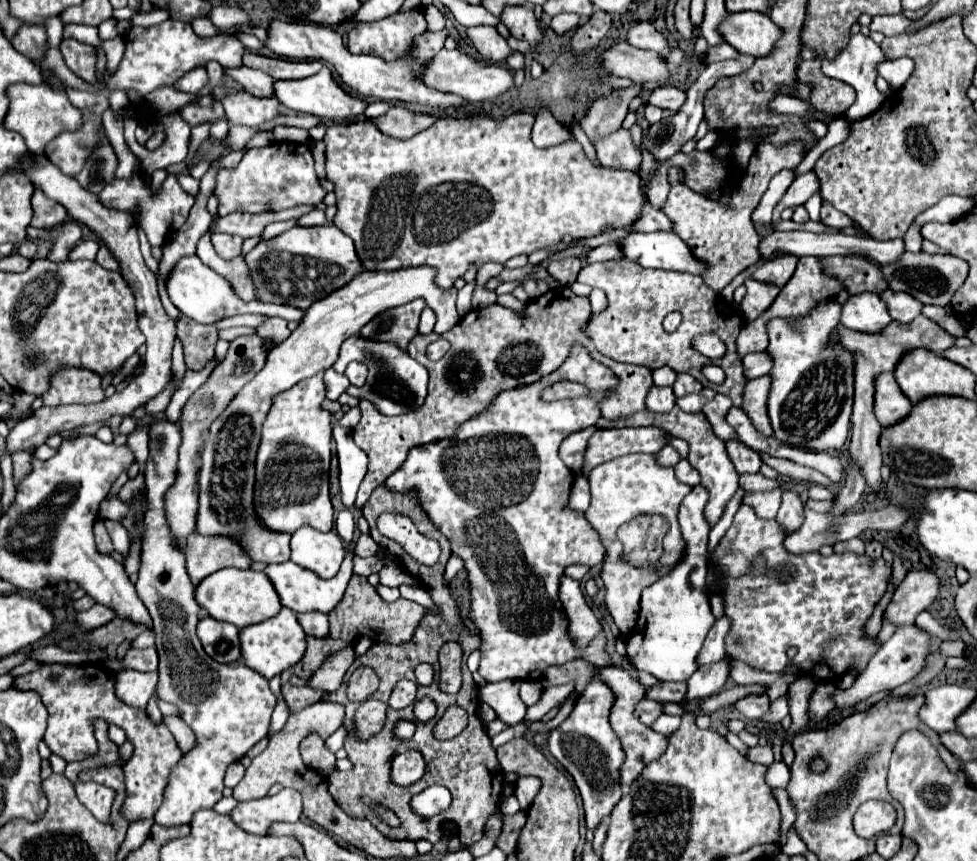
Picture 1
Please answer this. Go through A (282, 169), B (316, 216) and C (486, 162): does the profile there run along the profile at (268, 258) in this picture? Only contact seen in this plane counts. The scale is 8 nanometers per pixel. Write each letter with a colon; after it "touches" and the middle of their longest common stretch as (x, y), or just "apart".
A: apart
B: touches (312, 226)
C: touches (353, 244)

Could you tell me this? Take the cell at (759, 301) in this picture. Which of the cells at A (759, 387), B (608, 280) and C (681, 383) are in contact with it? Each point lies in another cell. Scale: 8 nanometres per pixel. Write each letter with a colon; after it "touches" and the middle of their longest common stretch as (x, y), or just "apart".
A: apart
B: touches (741, 315)
C: apart

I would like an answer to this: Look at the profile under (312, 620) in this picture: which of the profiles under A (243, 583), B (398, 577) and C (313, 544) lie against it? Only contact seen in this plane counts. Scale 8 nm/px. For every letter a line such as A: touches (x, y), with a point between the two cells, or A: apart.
A: apart
B: apart
C: apart

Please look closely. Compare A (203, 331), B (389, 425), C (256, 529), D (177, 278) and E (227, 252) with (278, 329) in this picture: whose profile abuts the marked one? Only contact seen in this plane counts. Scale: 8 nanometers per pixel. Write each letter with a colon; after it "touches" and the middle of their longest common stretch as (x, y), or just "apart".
A: apart
B: apart
C: touches (282, 340)
D: touches (279, 316)
E: apart

